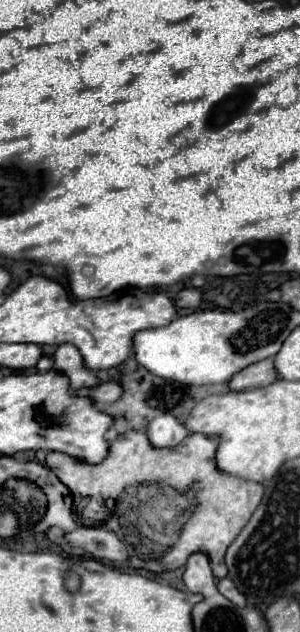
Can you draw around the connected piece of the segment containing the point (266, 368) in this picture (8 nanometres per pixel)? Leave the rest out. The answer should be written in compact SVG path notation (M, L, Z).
M263 359L261 363L253 363L249 367L245 367L243 371L239 371L237 375L233 375L233 379L229 381L229 387L233 391L245 391L245 389L255 389L255 387L265 387L269 383L277 381L277 369L273 359Z

